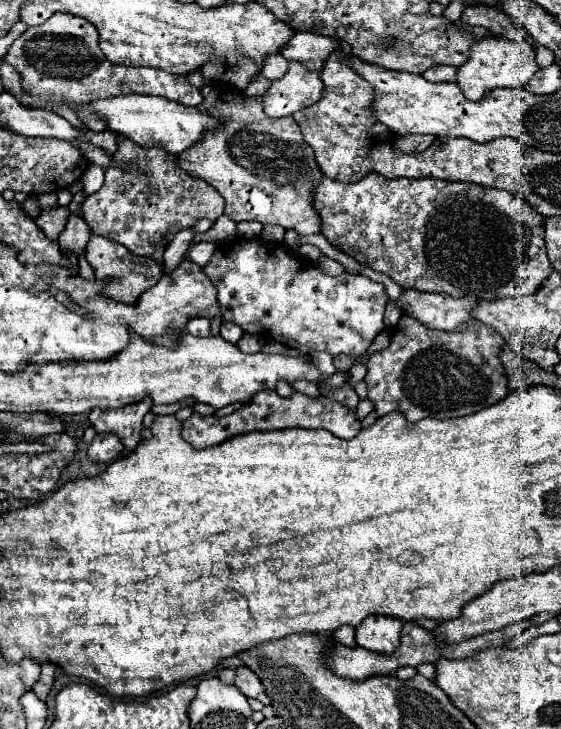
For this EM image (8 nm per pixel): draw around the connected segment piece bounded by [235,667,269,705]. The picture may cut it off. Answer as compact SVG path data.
M239 667L239 669L235 669L235 673L237 673L235 687L241 689L241 693L245 697L253 697L253 699L259 699L263 705L269 705L269 697L265 693L261 679L249 667Z

